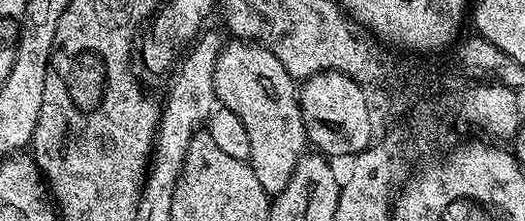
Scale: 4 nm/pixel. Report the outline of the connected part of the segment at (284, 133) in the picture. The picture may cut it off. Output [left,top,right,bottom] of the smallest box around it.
[214,38,309,197]

